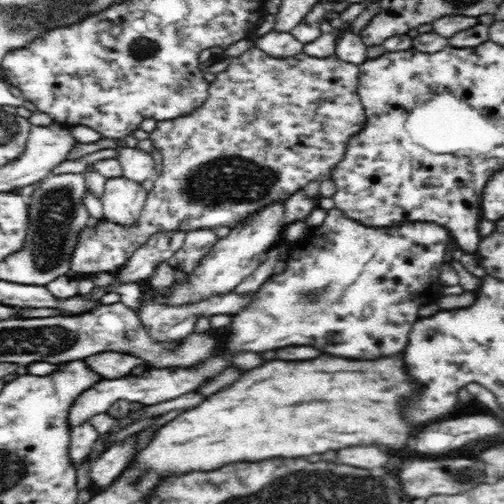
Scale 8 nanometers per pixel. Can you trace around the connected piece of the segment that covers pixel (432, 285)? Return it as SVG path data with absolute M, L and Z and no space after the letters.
M334 207L327 211L322 225L310 229L304 238L290 244L284 271L280 274L272 274L265 280L240 314L233 315L232 324L228 325L228 333L221 336L222 342L228 344L228 356L236 356L240 352L266 352L266 350L276 350L284 346L314 346L320 352L326 352L332 356L354 358L354 360L372 360L378 356L392 356L392 354L398 355L403 352L408 344L410 329L419 319L418 309L426 304L435 303L441 297L439 288L442 286L440 276L445 264L444 254L446 247L454 244L453 239L444 227L436 223L404 223L392 228L372 228L349 219L344 214L344 211Z

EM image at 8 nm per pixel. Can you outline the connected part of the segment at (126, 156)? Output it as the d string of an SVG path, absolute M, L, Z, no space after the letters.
M119 141L114 151L118 151L117 160L122 167L122 177L140 183L154 178L155 162L150 153L137 148L128 148L122 141Z

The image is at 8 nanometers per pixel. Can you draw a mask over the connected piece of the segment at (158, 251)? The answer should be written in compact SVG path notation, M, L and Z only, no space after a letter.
M164 231L154 235L128 260L128 264L114 274L119 282L146 282L152 276L158 263L169 260L182 248L186 233L182 231Z

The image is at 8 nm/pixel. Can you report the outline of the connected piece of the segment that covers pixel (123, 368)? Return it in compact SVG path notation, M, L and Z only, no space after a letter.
M99 352L84 359L86 365L100 374L102 379L118 379L121 376L131 374L131 370L143 364L135 356L121 352Z

